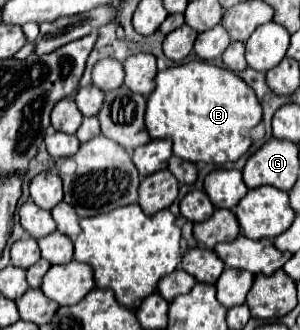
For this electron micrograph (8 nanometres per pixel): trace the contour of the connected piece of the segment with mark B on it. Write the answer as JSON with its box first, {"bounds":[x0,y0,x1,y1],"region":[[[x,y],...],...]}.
{"bounds":[146,61,262,163],"region":[[[206,61],[174,65],[156,75],[156,89],[148,97],[146,129],[152,139],[172,139],[174,155],[192,163],[230,163],[252,145],[250,131],[262,121],[262,107],[242,79]]]}

